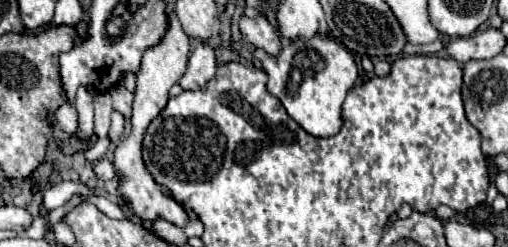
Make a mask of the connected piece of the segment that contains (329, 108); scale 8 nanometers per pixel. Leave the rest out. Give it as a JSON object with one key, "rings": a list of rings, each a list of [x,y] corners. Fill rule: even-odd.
{"rings":[[[315,34],[309,40],[295,40],[283,48],[279,56],[269,56],[263,50],[257,52],[263,68],[269,72],[267,88],[273,96],[281,100],[287,114],[303,126],[311,136],[335,136],[341,128],[341,104],[349,88],[359,80],[357,64],[353,54],[347,52],[337,40]],[[291,70],[293,70],[293,88],[291,88]]]}

